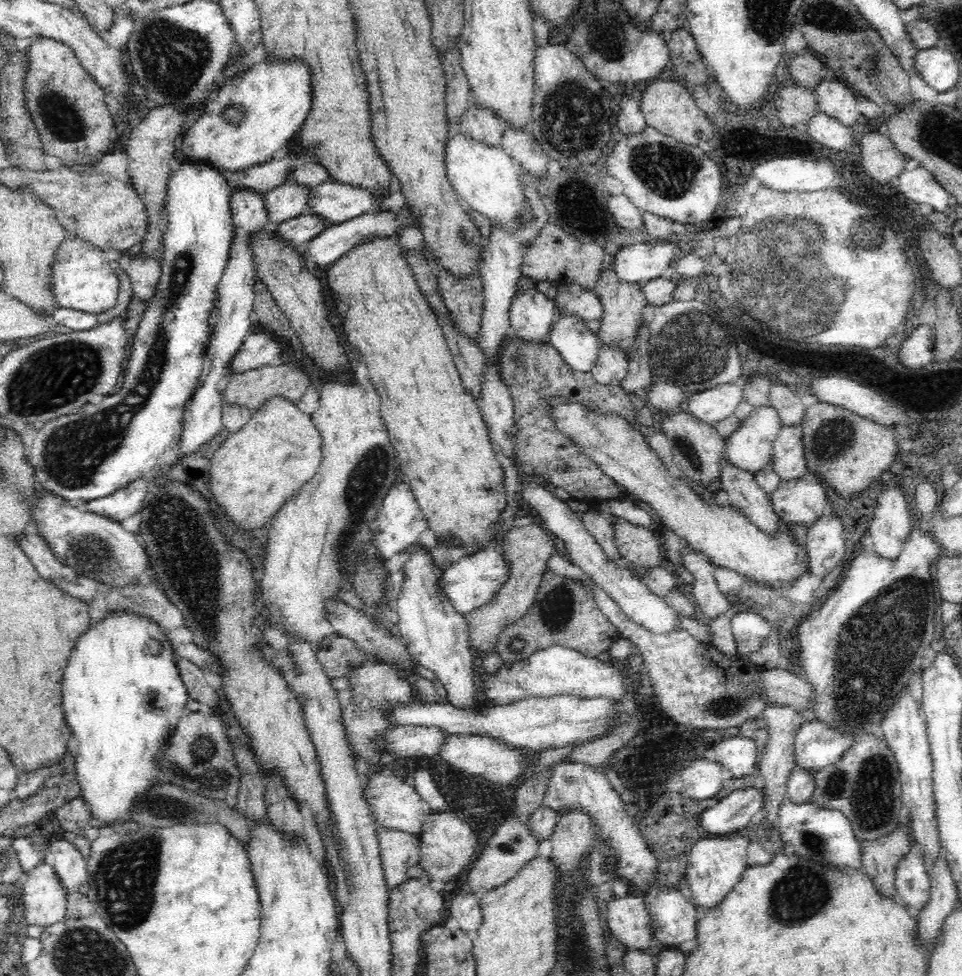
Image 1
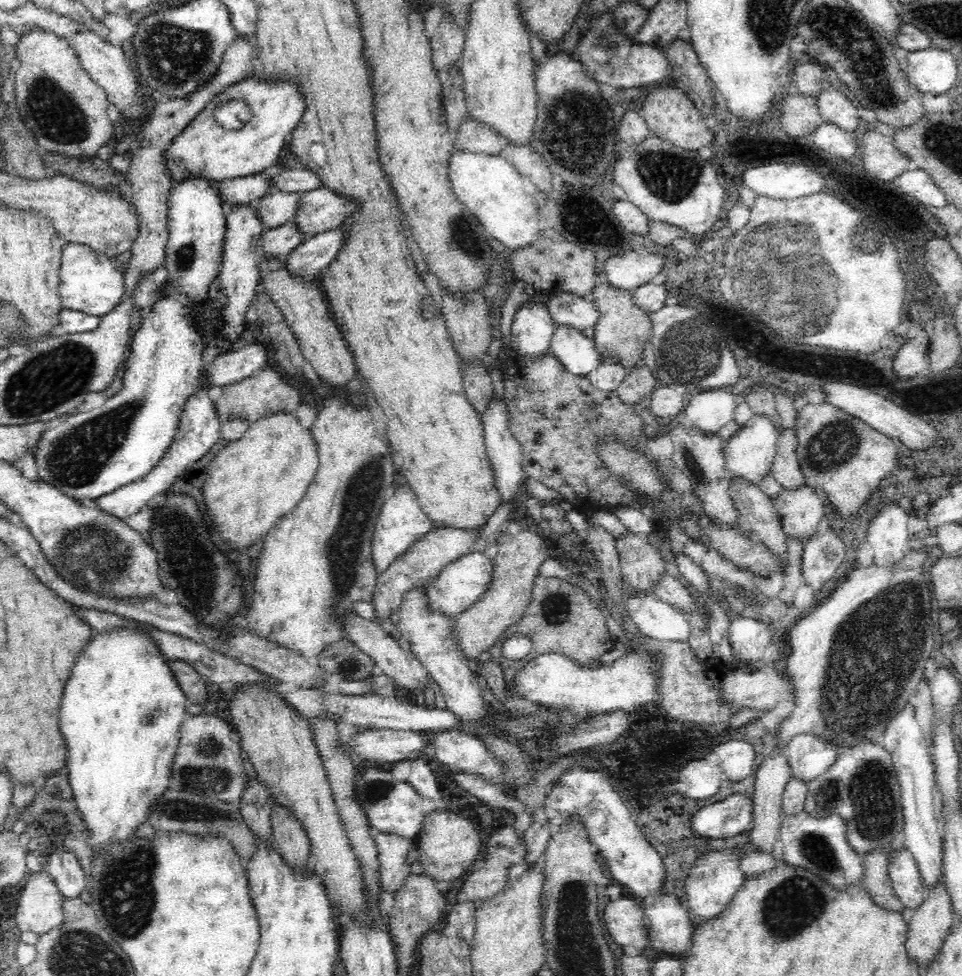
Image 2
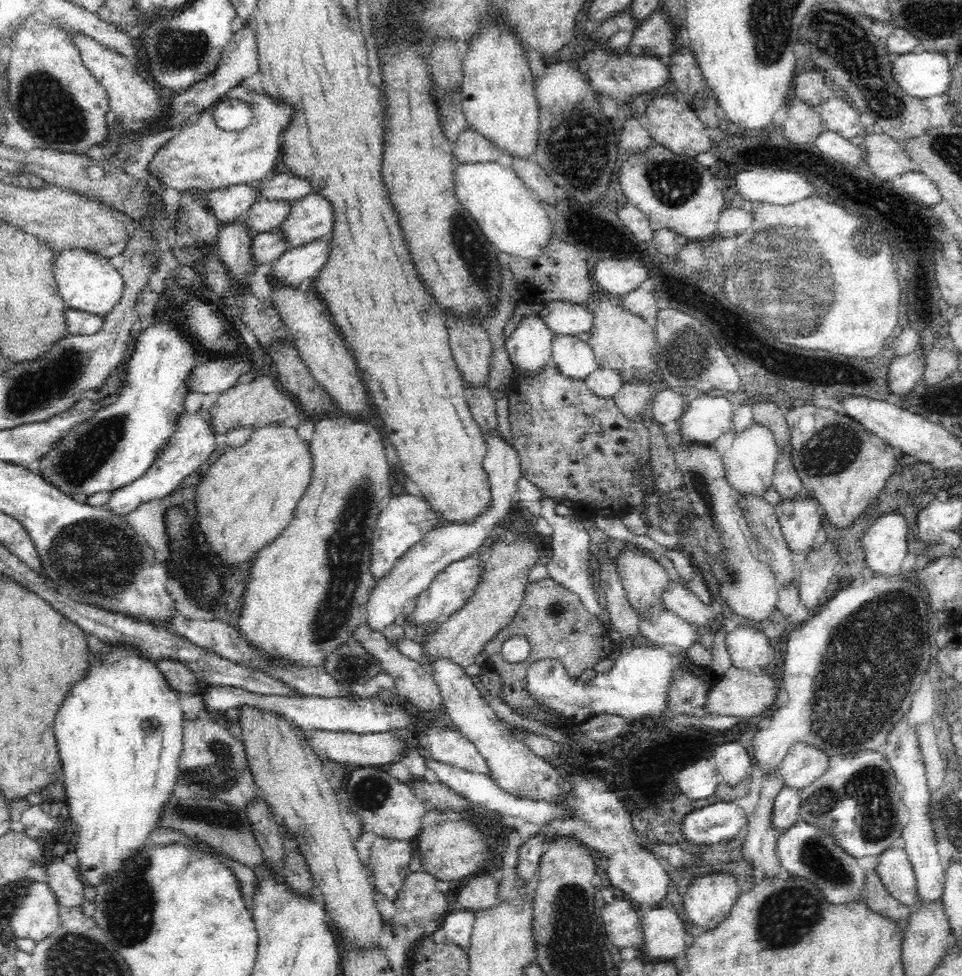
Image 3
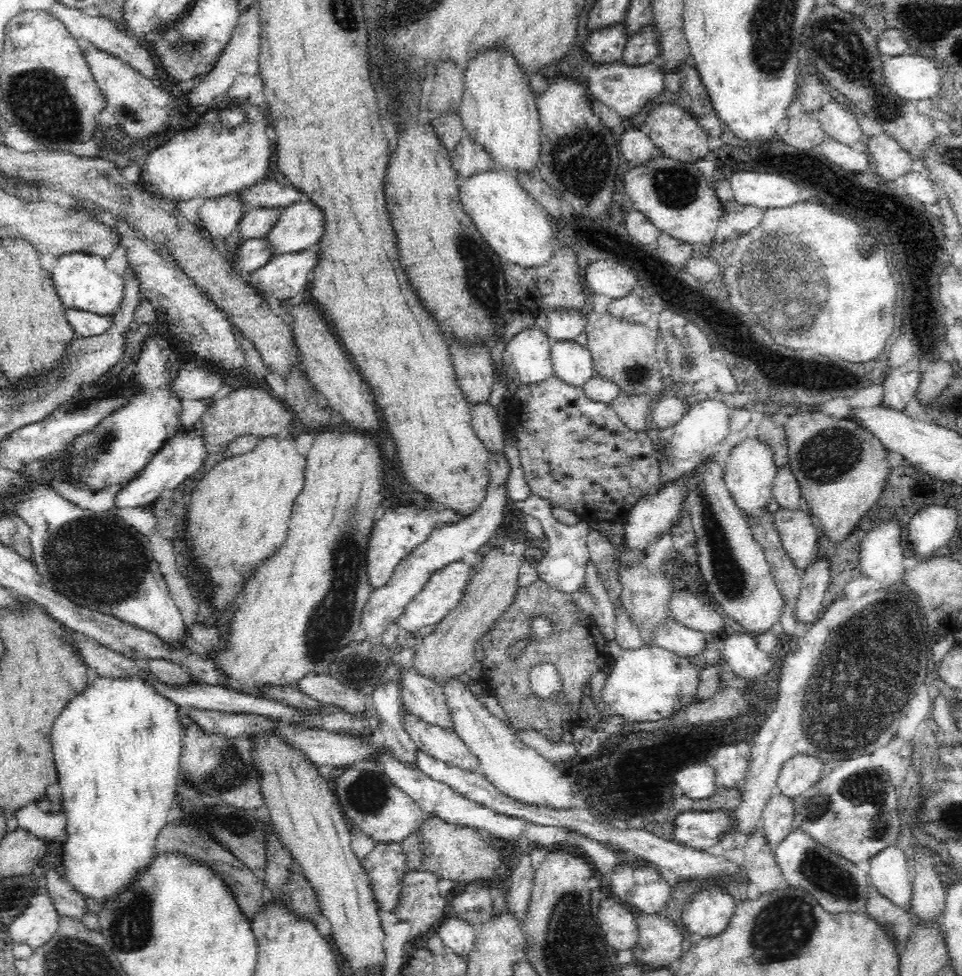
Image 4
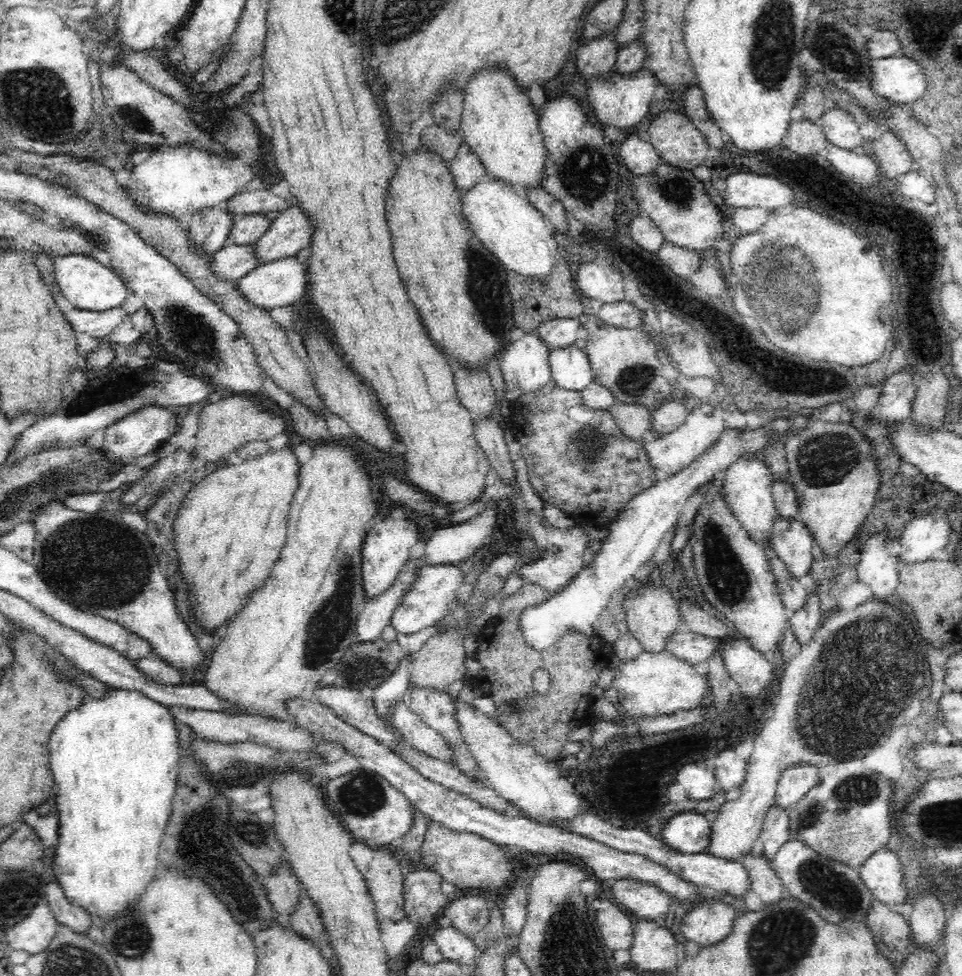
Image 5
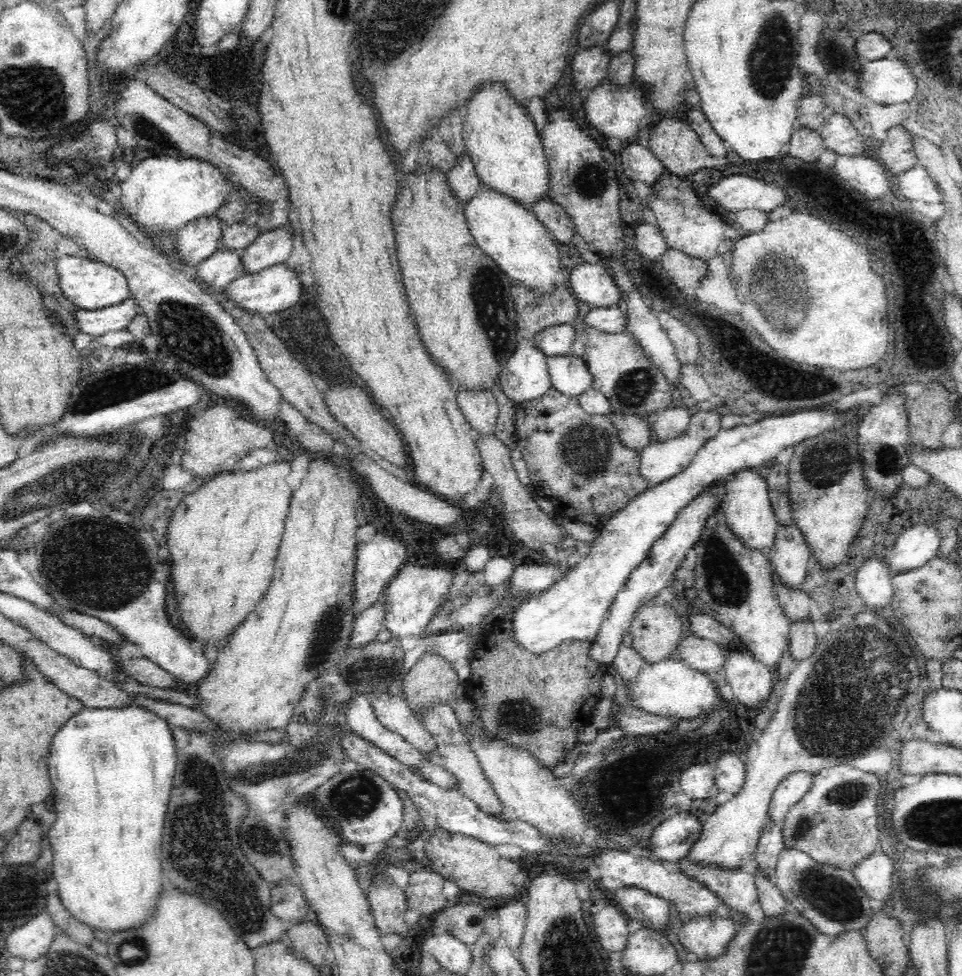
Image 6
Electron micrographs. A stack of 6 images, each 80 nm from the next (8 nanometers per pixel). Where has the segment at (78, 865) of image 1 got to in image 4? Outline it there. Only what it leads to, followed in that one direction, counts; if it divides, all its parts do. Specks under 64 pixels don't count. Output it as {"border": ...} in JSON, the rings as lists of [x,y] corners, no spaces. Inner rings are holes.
{"border":[[[50,868],[46,872],[47,884],[46,889],[54,899],[54,907],[59,916],[70,916],[71,918],[79,918],[83,920],[86,916],[86,901],[84,895],[80,891],[74,889],[72,881],[68,879],[68,875],[64,873],[64,869]]]}

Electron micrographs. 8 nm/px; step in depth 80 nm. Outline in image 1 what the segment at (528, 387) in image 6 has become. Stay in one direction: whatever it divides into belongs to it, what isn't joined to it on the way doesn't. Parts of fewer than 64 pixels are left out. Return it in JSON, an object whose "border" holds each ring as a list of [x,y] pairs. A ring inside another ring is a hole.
{"border":[[[538,288],[515,292],[510,321],[514,336],[523,340],[548,340],[552,321],[556,320],[557,304]]]}

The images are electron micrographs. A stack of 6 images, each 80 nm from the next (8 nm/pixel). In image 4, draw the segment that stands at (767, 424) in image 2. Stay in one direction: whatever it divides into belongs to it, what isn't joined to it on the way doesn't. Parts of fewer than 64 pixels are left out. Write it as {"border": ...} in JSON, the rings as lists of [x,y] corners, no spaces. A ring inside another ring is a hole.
{"border":[[[762,435],[748,436],[742,442],[738,442],[732,448],[723,469],[726,485],[736,500],[736,505],[742,509],[746,516],[757,515],[762,507],[770,504],[773,499],[772,483],[778,467],[776,467],[774,450],[766,437],[762,437]]]}

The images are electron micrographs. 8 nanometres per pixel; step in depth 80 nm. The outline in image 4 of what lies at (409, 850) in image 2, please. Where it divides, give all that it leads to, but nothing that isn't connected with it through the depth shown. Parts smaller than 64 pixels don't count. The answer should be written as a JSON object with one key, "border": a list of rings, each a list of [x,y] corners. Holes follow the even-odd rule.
{"border":[[[376,842],[372,852],[361,861],[379,910],[392,912],[398,904],[406,876],[406,861],[403,847],[394,842]]]}

